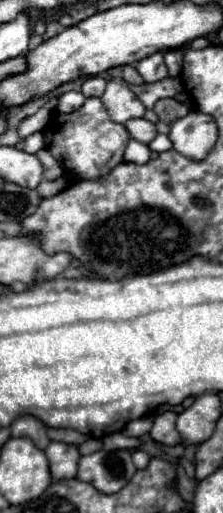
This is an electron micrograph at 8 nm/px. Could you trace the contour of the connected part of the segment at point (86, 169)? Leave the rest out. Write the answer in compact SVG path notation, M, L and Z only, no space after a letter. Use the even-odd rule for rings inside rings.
M89 97L79 111L73 111L69 115L55 115L51 119L51 123L43 129L43 135L47 139L45 145L53 153L53 157L63 165L63 169L67 173L73 173L79 179L97 179L101 175L107 175L115 165L123 163L123 151L125 151L127 141L129 141L127 129L109 119L101 99L97 99L97 97ZM107 129L115 131L123 137L125 145L121 149L111 151L111 149L103 149L99 145L99 137L103 137L107 133ZM73 137L75 137L75 141L73 141Z

